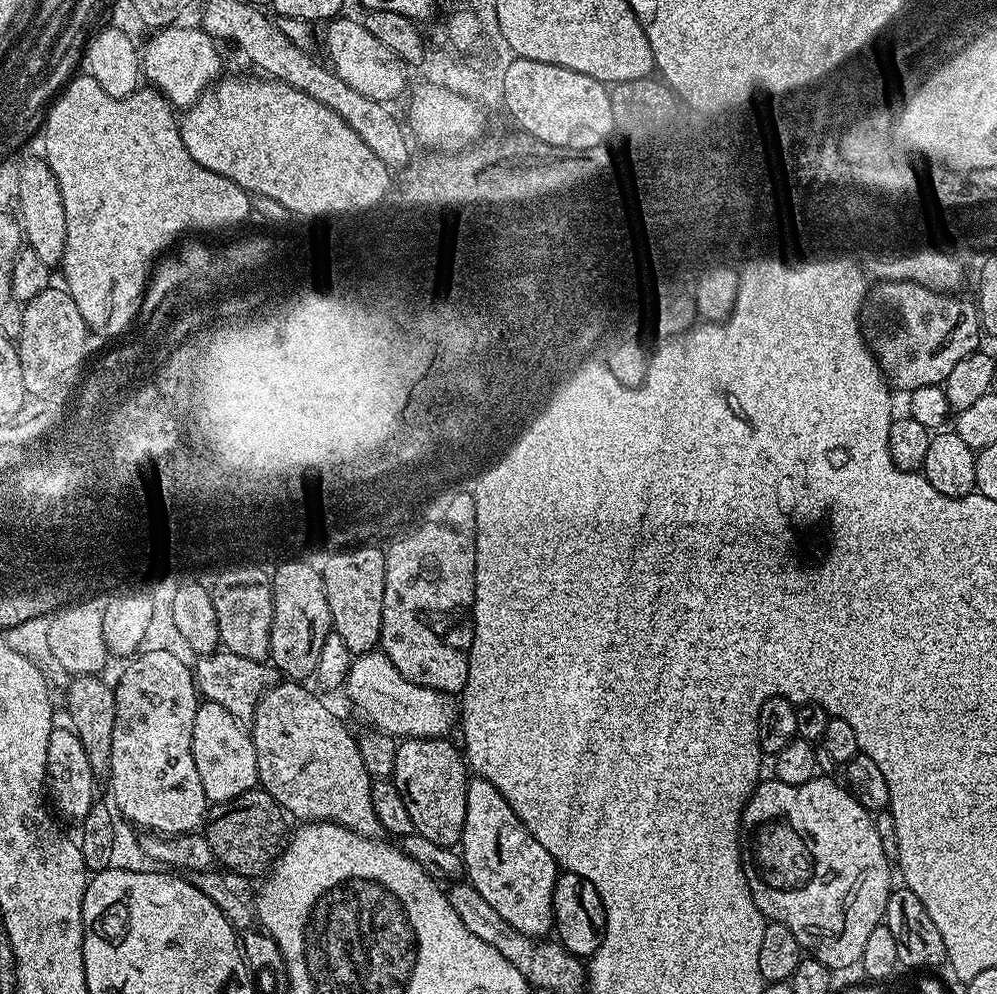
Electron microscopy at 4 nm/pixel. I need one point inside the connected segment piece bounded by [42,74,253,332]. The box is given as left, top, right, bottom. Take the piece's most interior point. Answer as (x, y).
(129, 187)

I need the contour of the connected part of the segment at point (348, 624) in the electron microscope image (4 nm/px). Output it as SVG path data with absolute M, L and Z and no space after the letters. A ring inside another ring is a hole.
M376 546L349 547L336 550L322 564L326 602L330 602L332 630L352 654L373 651L379 645L382 630L382 598L386 586L384 552Z

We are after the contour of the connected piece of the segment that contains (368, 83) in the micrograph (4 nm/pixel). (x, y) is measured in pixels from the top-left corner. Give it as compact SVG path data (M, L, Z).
M333 19L327 25L328 33L324 36L324 48L328 51L327 63L338 74L338 78L354 86L358 94L366 94L366 98L385 102L395 101L399 92L406 88L404 61L386 50L386 46L382 46L382 42L378 42L378 38L374 38L374 34L370 34L370 30L366 30L366 26L359 19L344 19Z

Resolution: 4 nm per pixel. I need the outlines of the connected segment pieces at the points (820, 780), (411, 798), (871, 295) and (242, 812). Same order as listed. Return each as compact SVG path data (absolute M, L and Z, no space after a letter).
M824 774L817 775L816 779L811 780L810 782L802 782L801 784L787 784L781 780L769 778L765 784L764 781L757 783L756 787L752 789L752 797L750 797L748 803L744 805L744 811L742 813L742 859L744 861L744 873L748 879L748 885L750 886L750 894L754 894L754 902L758 906L758 910L763 916L771 921L771 923L786 926L786 930L790 930L790 934L794 934L794 938L798 938L801 949L803 949L803 951L807 953L811 959L821 960L823 964L833 970L839 970L839 968L848 968L851 966L851 964L852 967L859 965L860 959L862 958L862 949L866 947L866 941L869 934L874 930L874 926L878 926L885 919L887 902L894 889L894 883L892 883L892 872L894 876L894 868L890 863L890 859L886 855L885 851L882 850L881 839L878 838L878 831L875 829L875 822L873 817L873 813L867 812L867 810L864 809L864 807L862 807L858 801L856 801L855 796L853 796L852 793L848 791L847 787L845 787L843 783L837 782L837 784L835 784L834 781L827 780L827 778L824 777Z
M417 736L399 741L396 750L396 765L391 779L402 794L402 802L406 802L406 810L410 810L410 819L416 827L415 835L430 838L443 848L459 845L460 835L466 822L466 790L470 779L470 768L462 755L461 749L451 744L451 739L435 736Z
M905 280L877 283L864 297L864 339L893 389L901 388L907 394L918 386L943 385L950 370L981 347L977 305L958 297Z
M253 790L234 798L225 804L215 805L206 816L206 837L210 850L215 859L229 872L237 872L240 875L256 878L259 872L267 873L276 863L285 843L286 831L284 832L284 820L286 813L280 807L280 803L268 792Z

